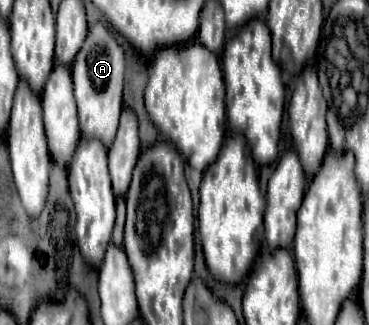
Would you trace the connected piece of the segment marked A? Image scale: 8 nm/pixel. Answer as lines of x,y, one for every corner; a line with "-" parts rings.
94,23
88,29
86,41
72,63
72,81
74,81
74,97
78,105
80,117
80,133
82,137
94,137
104,141
110,147
112,137
118,129
118,119
122,111
122,83
124,83
124,49
114,39
114,35
102,23

